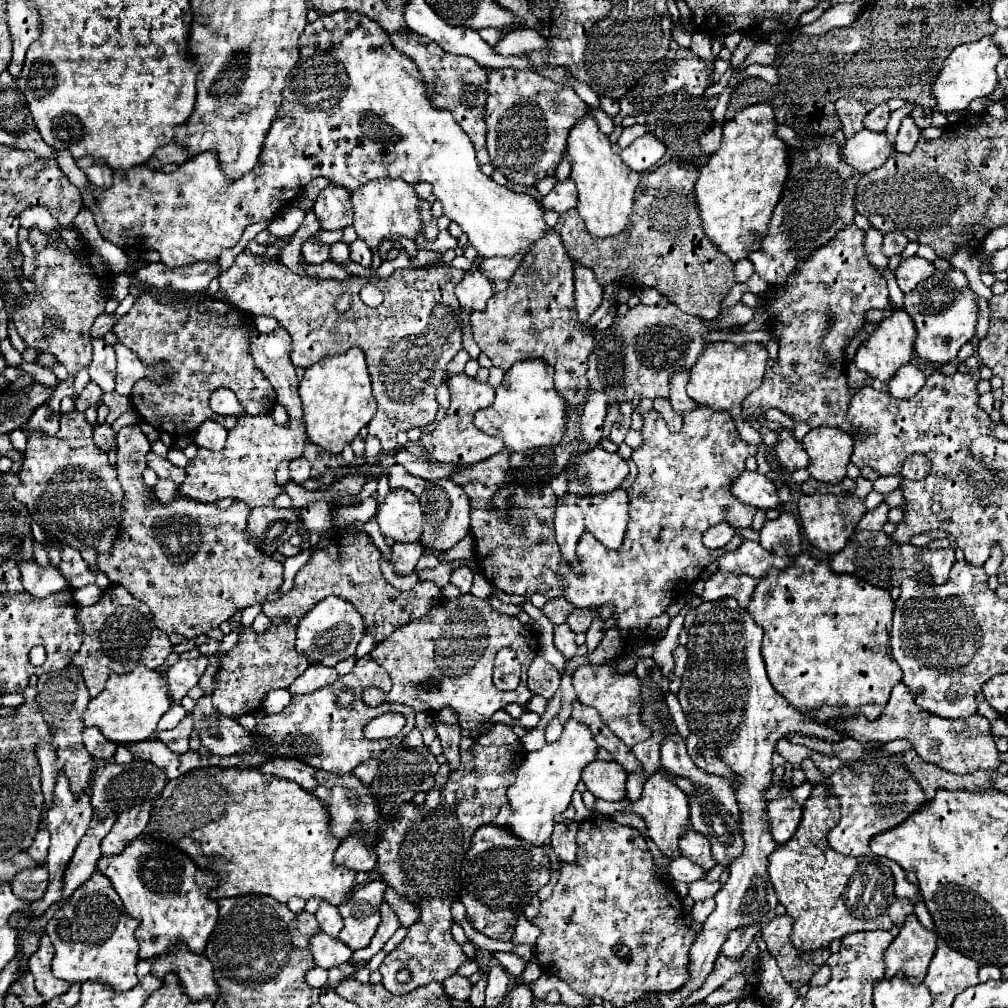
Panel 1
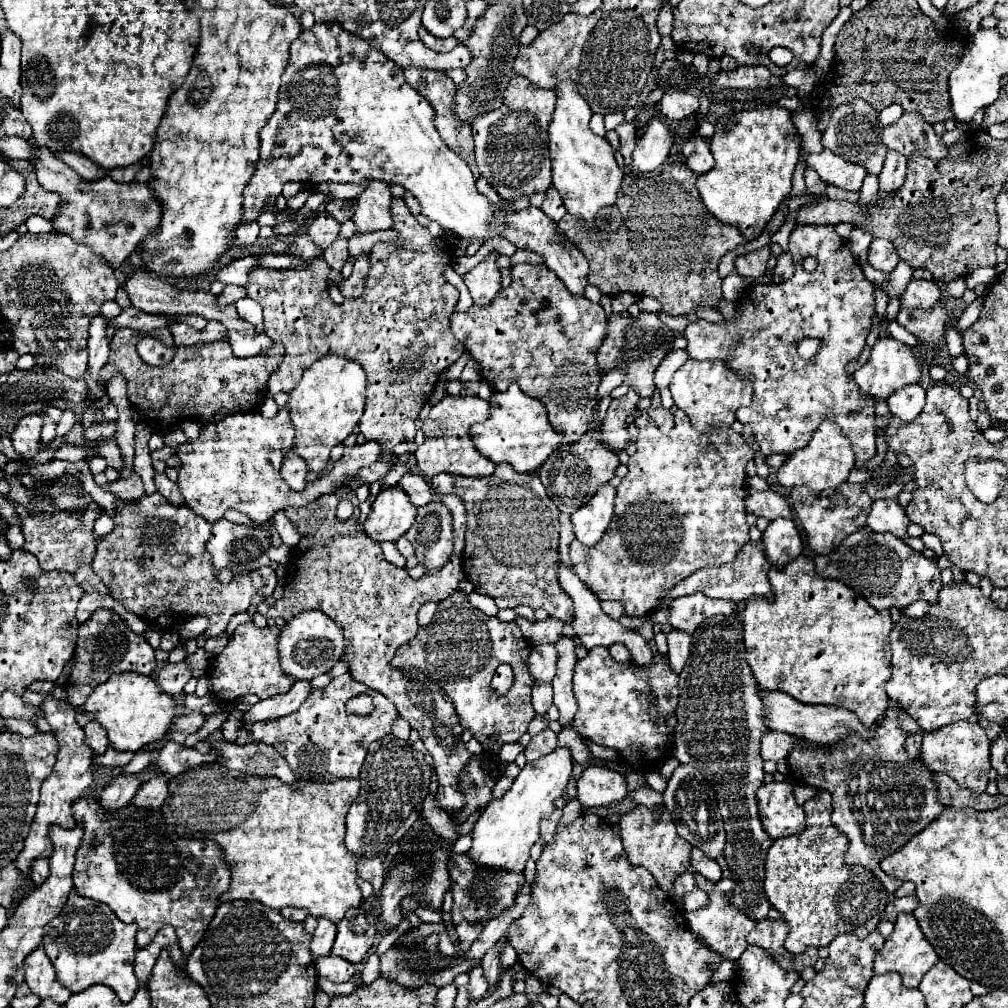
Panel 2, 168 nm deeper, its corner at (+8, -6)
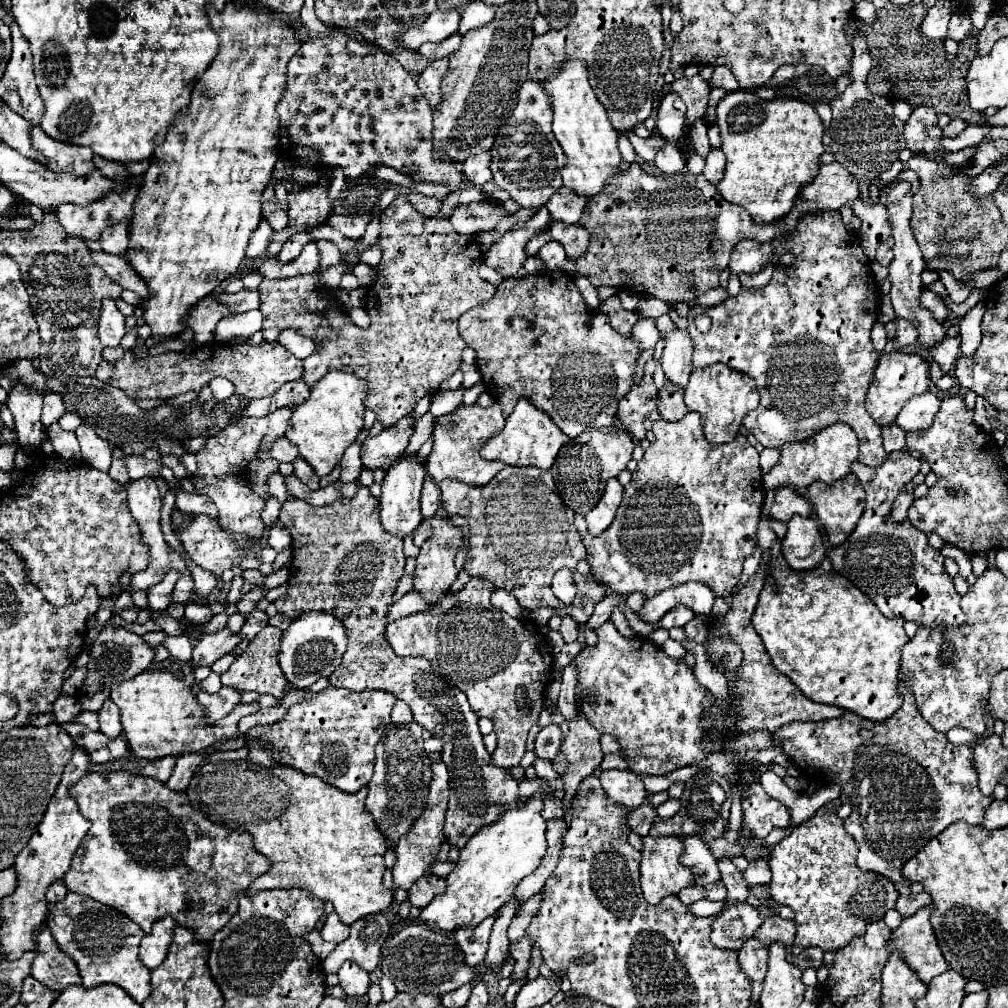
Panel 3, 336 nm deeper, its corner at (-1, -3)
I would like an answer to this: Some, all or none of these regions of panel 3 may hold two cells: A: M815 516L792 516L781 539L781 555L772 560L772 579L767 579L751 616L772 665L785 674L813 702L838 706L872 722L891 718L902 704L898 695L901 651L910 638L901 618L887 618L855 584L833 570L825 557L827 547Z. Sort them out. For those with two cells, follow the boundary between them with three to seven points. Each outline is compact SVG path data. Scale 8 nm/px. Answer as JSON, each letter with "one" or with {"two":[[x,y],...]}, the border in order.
{"A":{"two":[[782,554],[784,561],[794,570],[810,569],[817,565],[824,556]]}}

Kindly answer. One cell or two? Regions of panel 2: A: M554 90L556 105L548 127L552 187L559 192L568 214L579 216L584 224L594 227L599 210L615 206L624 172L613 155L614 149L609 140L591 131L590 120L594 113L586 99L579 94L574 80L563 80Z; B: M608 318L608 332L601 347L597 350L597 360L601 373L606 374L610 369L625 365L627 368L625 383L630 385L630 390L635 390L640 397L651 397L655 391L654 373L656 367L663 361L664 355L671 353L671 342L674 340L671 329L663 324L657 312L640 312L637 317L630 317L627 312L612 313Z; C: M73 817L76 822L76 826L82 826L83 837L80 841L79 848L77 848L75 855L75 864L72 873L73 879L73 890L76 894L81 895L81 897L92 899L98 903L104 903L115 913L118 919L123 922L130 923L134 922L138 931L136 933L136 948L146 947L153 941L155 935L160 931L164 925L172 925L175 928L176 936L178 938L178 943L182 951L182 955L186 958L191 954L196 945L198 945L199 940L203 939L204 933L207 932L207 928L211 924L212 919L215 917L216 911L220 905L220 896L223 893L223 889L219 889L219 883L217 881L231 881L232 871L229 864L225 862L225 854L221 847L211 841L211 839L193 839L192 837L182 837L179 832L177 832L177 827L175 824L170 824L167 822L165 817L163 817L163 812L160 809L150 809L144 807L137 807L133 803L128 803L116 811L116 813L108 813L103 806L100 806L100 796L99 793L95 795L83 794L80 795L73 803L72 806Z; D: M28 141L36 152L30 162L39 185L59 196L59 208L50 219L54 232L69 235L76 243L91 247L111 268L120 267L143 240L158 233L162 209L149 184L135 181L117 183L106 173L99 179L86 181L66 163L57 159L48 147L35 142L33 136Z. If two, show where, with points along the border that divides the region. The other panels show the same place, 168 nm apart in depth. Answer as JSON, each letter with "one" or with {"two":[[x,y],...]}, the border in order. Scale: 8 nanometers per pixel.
{"A":"one","B":"one","C":"one","D":"one"}

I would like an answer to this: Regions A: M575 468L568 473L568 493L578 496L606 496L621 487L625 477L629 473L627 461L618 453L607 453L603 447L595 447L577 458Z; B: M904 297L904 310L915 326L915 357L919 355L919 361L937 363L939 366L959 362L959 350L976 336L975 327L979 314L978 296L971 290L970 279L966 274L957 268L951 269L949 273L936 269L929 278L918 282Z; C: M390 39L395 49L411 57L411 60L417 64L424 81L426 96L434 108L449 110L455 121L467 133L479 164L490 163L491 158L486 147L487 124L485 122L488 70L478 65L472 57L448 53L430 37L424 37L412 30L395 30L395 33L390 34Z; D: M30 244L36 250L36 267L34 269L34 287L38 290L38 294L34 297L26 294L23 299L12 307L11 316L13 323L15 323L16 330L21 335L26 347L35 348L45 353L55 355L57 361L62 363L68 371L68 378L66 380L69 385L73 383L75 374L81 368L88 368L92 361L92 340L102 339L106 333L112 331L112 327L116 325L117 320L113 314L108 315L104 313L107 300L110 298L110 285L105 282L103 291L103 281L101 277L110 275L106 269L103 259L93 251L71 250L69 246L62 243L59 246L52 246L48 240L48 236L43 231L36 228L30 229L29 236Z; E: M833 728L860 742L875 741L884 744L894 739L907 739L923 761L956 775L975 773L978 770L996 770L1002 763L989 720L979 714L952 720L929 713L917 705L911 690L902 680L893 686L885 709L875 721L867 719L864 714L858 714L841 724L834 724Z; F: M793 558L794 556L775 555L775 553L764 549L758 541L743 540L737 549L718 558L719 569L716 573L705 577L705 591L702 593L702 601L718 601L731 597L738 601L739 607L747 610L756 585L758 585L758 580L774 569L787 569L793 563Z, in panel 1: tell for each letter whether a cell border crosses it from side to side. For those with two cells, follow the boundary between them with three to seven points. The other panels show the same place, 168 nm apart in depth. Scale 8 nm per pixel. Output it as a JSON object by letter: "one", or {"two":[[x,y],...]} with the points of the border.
{"A":"one","B":"one","C":"one","D":{"two":[[103,313],[90,326],[91,340]]},"E":"one","F":{"two":[[717,570],[743,573],[753,576],[757,580]]}}

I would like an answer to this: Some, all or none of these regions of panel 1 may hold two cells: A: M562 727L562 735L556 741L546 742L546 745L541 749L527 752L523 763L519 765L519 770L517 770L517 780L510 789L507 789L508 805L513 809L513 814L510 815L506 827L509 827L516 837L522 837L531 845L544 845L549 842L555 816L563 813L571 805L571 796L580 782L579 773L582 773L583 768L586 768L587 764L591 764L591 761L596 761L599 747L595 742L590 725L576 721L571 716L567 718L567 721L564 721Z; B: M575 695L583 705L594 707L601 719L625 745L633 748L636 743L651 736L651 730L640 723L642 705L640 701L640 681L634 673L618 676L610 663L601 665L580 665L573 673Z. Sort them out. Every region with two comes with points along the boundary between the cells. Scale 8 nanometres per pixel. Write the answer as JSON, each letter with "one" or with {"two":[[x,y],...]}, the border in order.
{"A":"one","B":"one"}

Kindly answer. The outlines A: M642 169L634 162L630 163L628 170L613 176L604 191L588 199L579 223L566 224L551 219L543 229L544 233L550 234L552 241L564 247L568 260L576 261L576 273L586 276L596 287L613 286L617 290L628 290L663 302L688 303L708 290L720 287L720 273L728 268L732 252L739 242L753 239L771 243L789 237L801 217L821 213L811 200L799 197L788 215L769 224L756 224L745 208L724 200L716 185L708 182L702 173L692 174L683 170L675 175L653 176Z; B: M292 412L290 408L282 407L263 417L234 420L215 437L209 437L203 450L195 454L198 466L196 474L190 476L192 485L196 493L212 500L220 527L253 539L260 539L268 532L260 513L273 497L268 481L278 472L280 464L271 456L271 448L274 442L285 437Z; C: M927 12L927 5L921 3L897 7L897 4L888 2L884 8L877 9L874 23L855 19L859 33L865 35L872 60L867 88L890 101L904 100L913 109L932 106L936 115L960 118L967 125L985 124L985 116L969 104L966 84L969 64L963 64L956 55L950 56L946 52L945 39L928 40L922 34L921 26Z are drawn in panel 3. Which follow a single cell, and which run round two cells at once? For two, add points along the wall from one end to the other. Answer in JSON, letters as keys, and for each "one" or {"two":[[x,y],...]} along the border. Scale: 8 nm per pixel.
{"A":{"two":[[579,222],[588,233],[589,245],[576,261]]},"B":"one","C":"one"}

